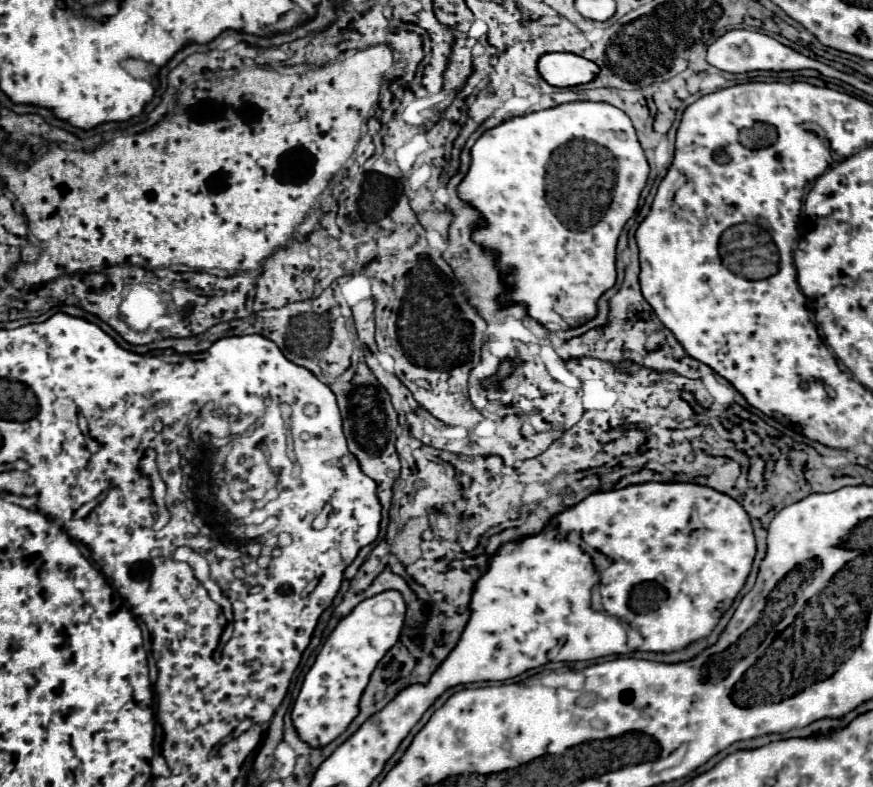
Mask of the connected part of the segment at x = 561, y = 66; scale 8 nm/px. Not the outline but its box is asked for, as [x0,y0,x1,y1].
[538,53,598,87]

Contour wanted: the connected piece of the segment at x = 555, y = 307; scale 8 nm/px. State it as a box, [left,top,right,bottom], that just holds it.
[458,101,650,331]

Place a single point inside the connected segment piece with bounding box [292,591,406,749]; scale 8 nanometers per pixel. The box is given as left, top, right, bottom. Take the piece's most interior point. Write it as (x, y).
(328, 702)

